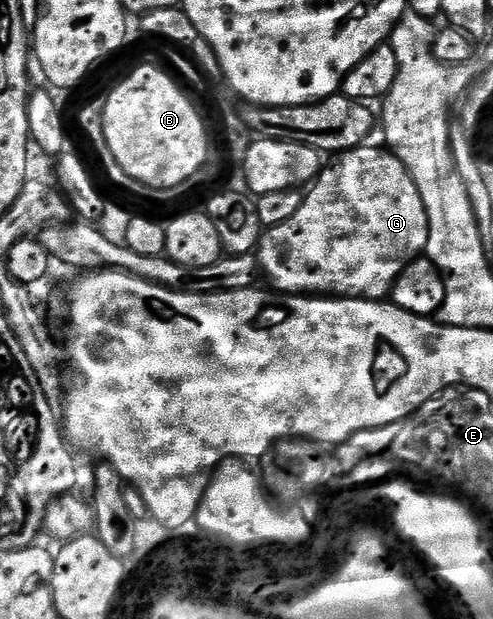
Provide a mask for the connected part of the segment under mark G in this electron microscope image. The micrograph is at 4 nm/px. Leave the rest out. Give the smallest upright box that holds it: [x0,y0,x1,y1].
[259,145,429,300]

